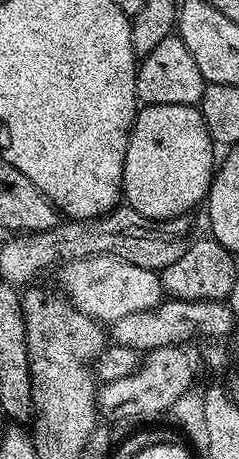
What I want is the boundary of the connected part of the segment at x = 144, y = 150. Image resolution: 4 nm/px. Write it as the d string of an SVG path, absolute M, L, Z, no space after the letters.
M142 105L133 121L123 164L121 188L124 201L135 212L159 223L188 215L188 210L208 199L215 173L213 150L215 144L197 106Z

